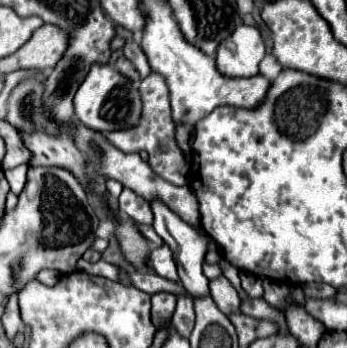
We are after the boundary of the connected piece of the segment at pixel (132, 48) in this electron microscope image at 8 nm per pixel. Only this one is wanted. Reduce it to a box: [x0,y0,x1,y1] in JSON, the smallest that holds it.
[116,28,152,78]

